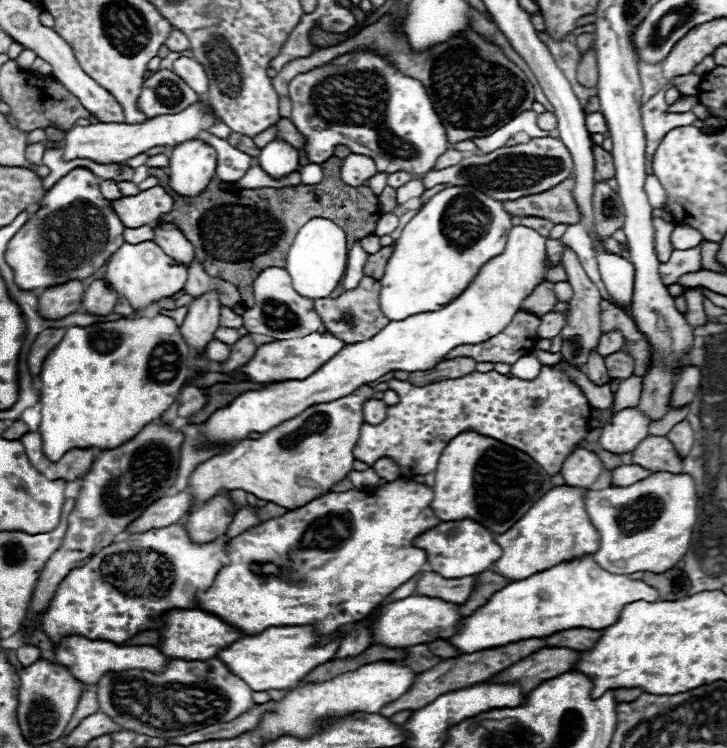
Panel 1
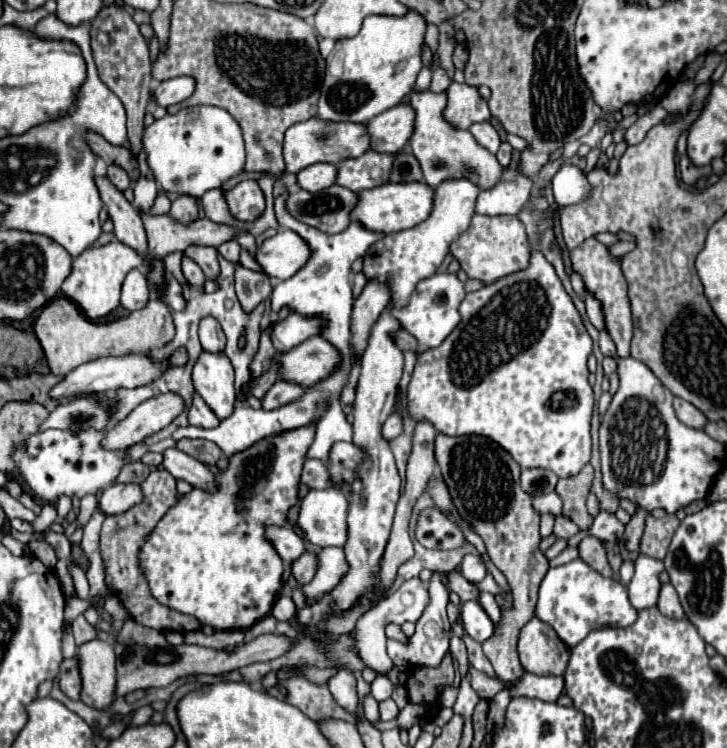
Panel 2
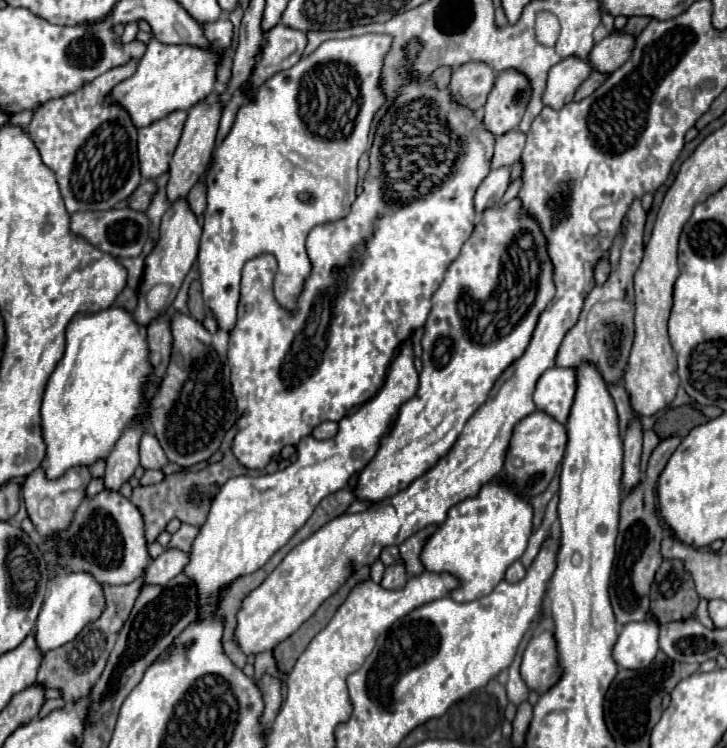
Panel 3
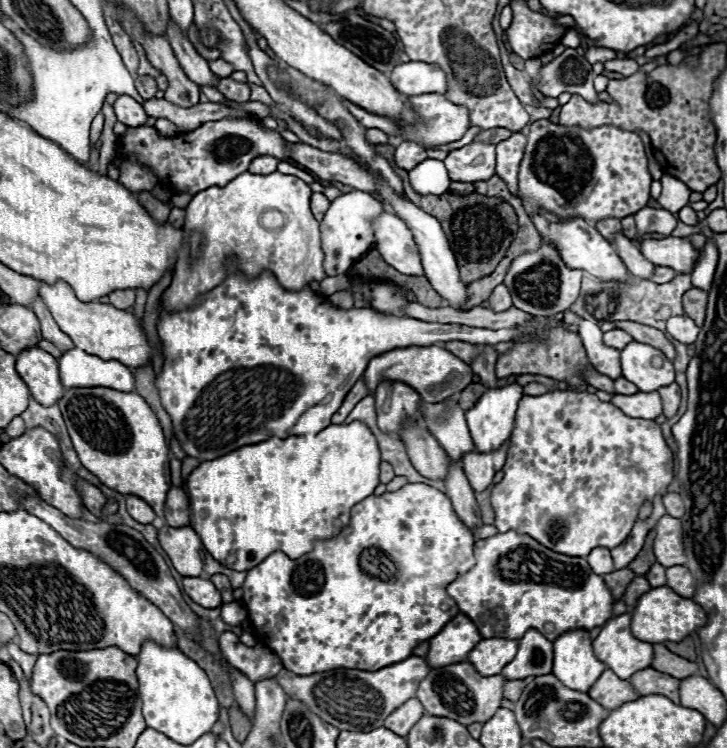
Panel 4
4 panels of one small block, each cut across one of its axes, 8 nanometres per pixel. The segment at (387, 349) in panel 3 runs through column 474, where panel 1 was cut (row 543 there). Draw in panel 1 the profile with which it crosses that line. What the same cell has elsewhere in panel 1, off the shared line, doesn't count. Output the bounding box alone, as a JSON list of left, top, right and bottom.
[40,524,228,644]

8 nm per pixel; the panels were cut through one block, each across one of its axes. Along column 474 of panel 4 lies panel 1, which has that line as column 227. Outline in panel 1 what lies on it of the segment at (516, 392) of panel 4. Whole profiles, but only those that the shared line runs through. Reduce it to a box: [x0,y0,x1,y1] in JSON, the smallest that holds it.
[202,226,546,448]

